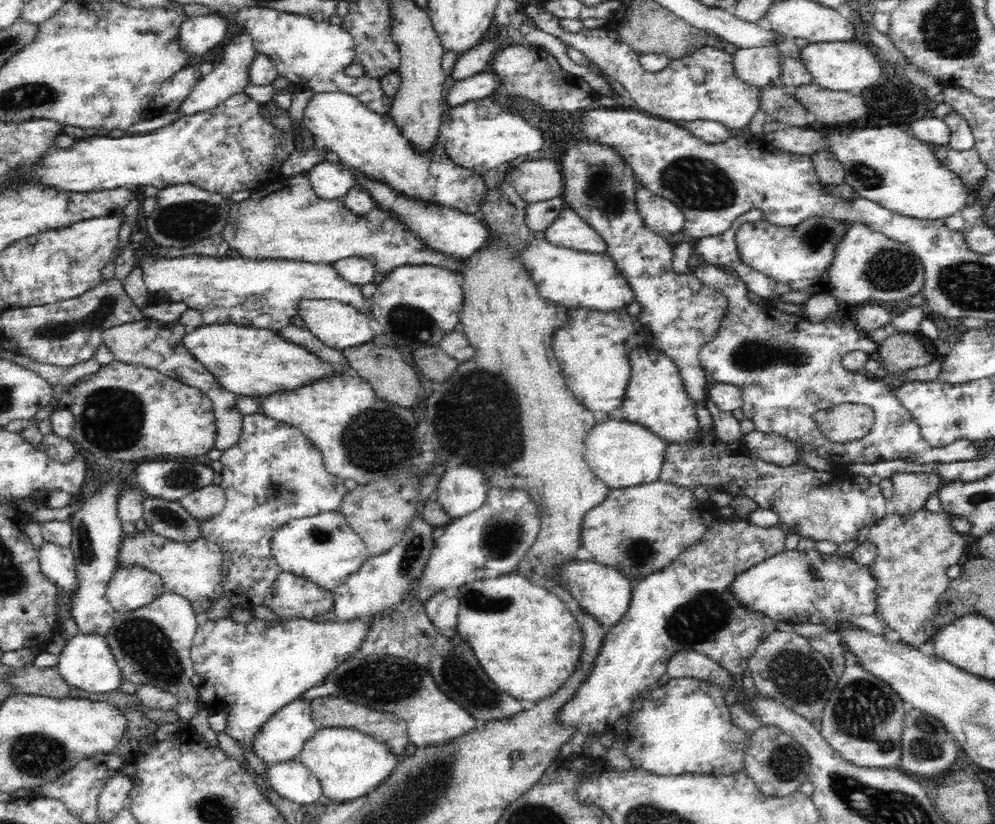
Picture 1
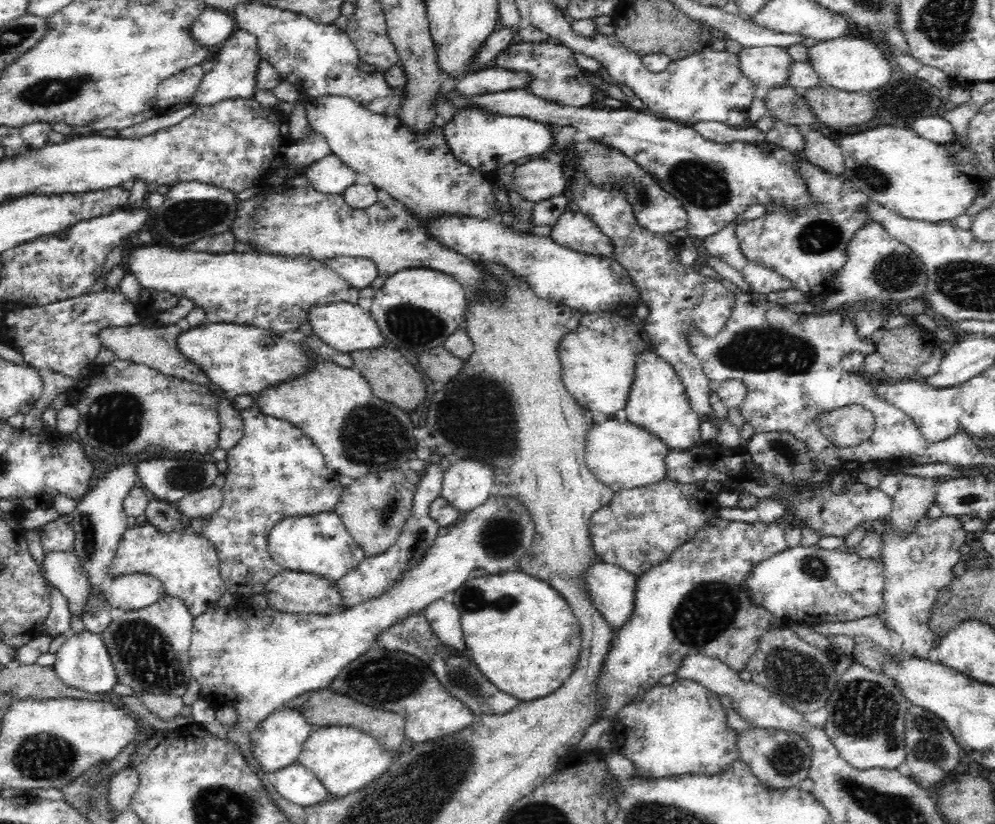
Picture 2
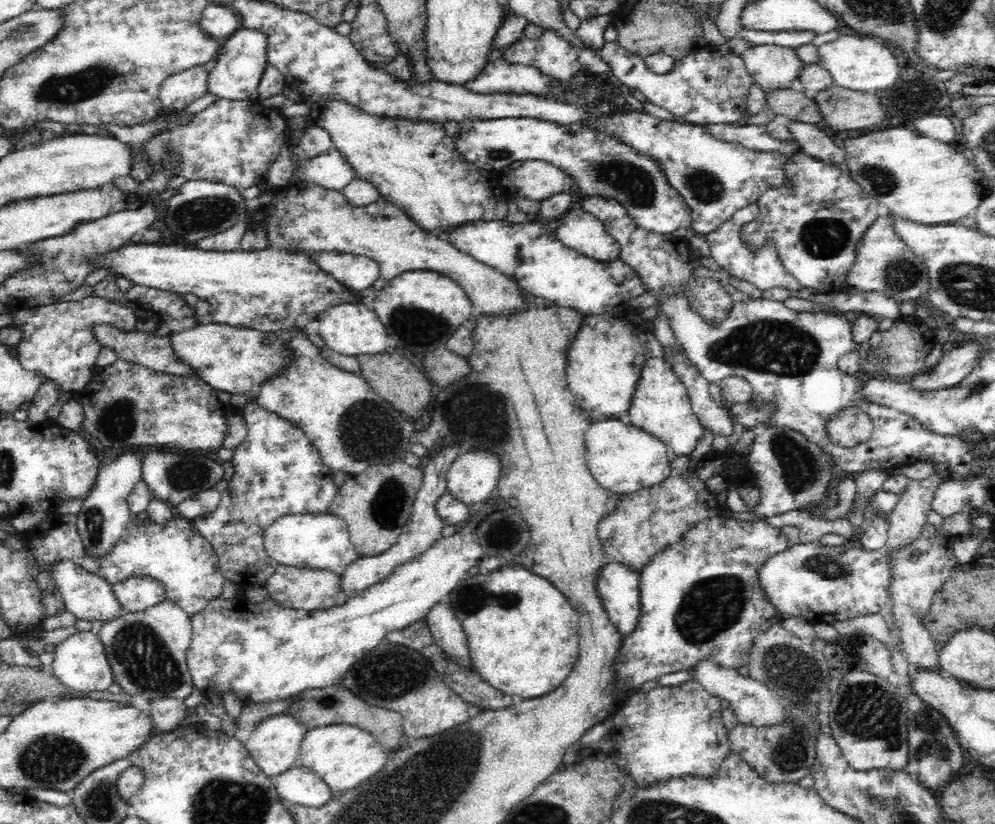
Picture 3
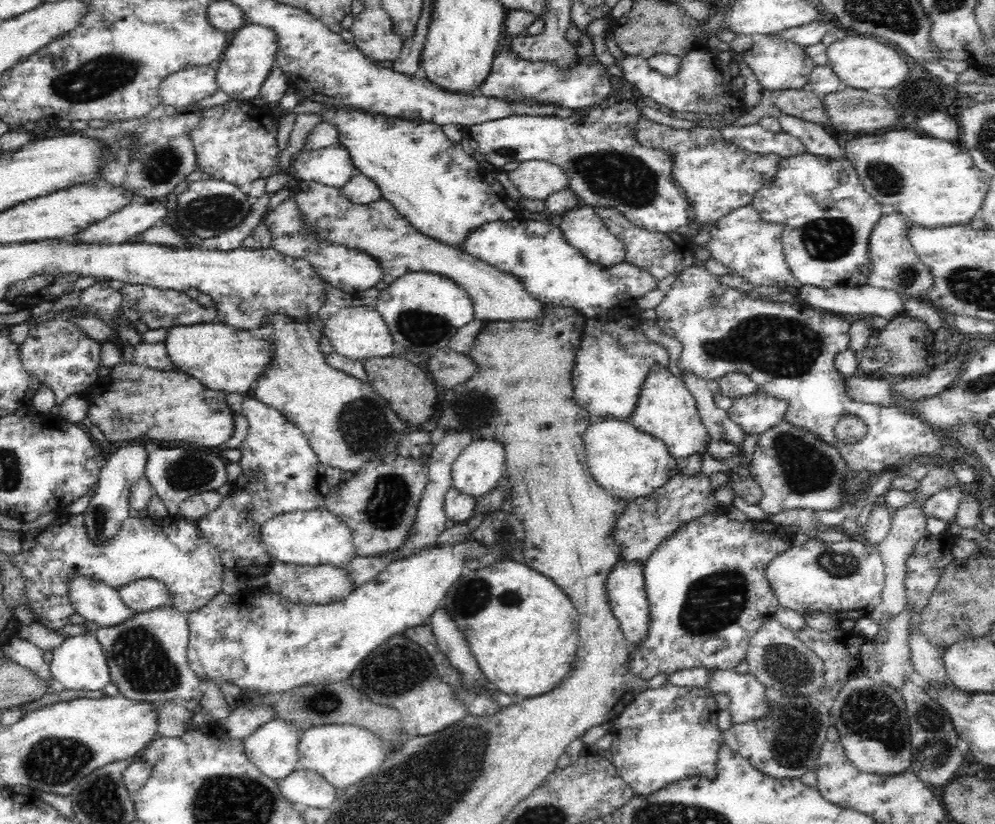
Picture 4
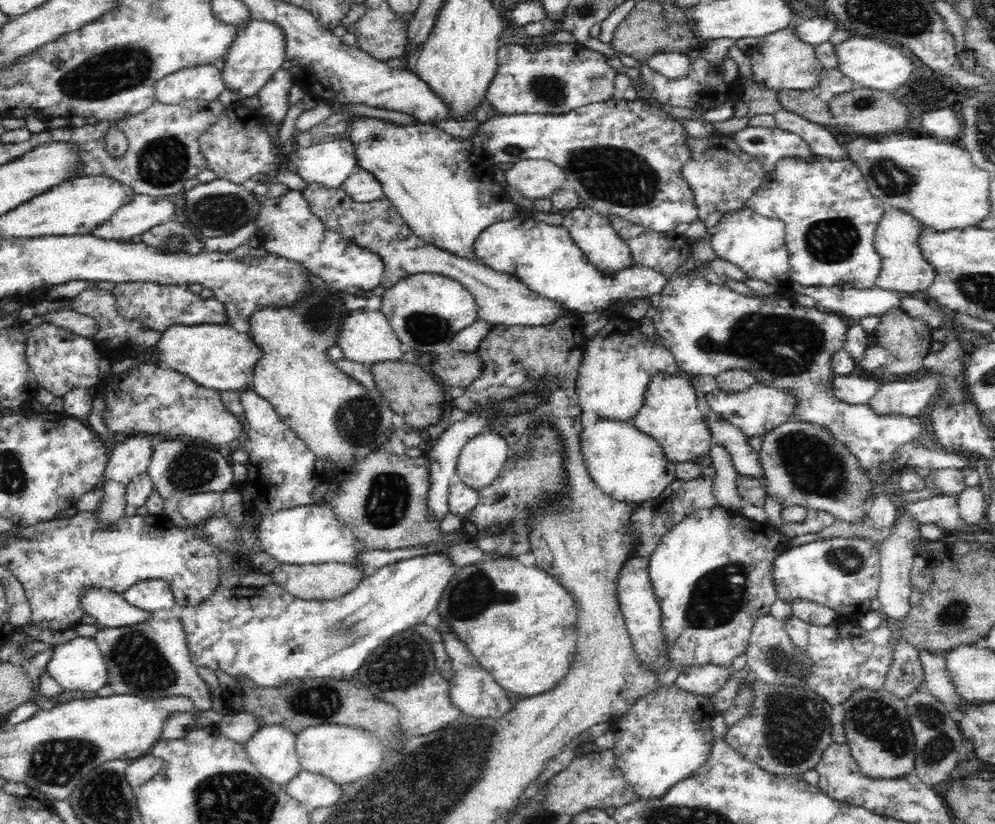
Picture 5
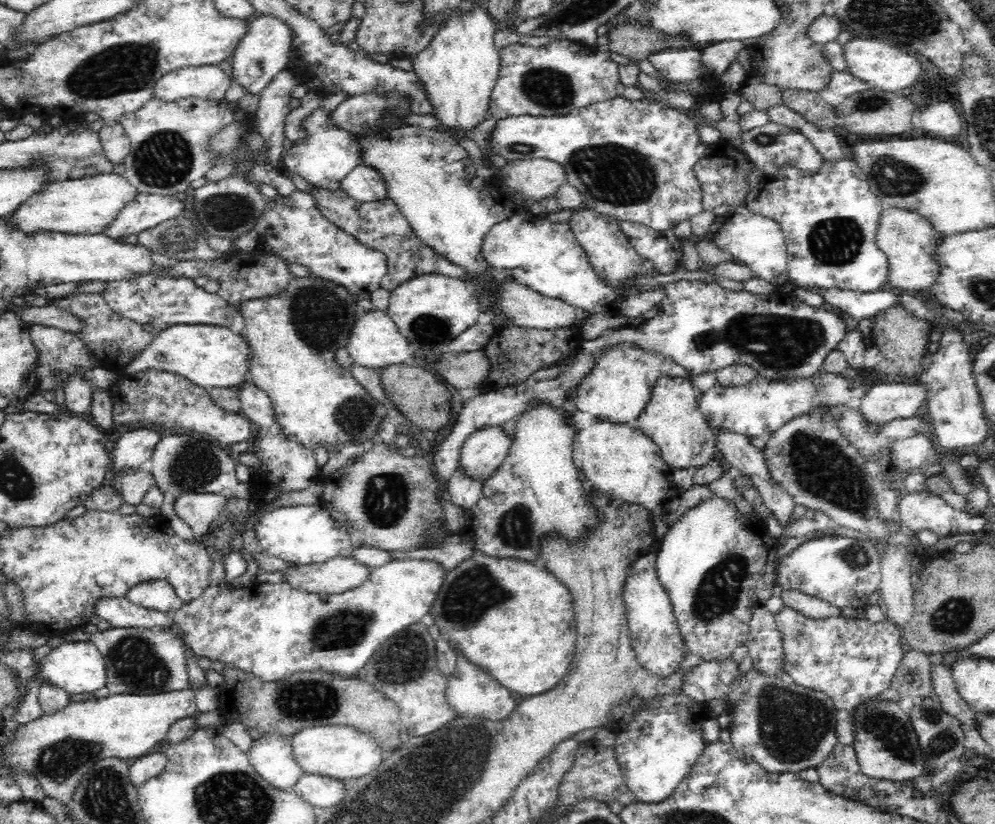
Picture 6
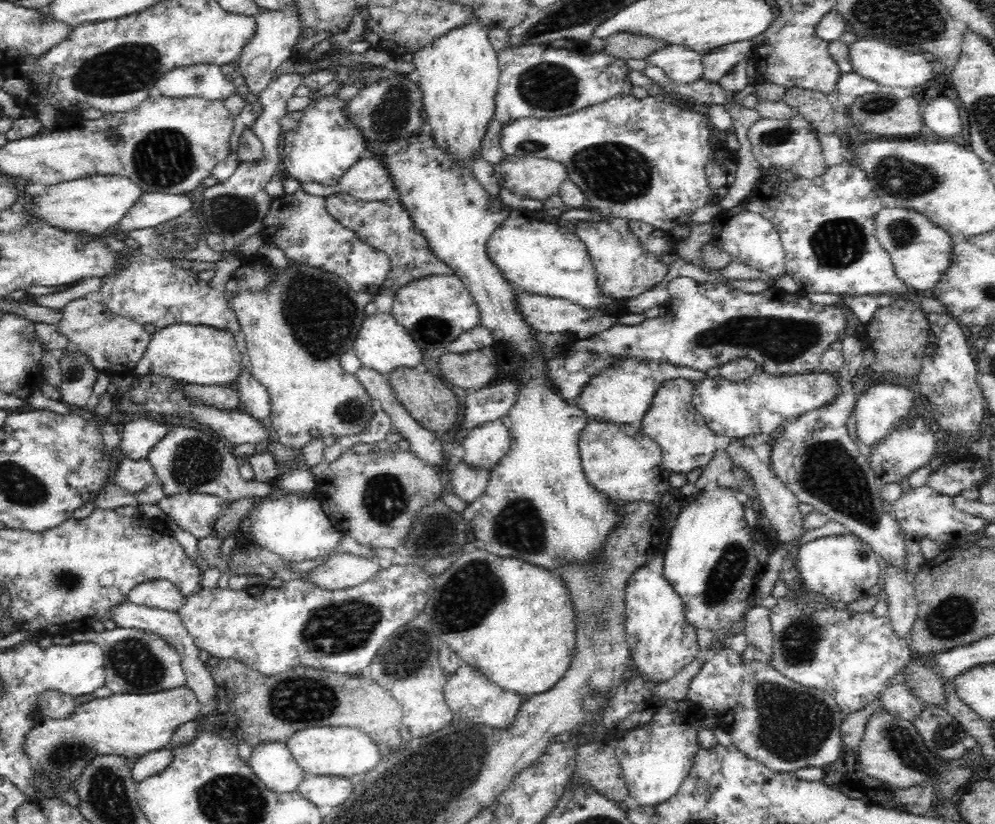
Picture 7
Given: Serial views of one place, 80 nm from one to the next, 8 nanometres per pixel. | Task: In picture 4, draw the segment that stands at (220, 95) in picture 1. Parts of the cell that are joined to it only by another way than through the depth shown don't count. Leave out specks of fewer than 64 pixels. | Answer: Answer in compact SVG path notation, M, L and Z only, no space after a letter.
M248 23L231 34L228 48L220 59L217 69L217 84L219 90L226 93L231 99L256 102L264 82L277 67L278 33L272 27L262 23Z

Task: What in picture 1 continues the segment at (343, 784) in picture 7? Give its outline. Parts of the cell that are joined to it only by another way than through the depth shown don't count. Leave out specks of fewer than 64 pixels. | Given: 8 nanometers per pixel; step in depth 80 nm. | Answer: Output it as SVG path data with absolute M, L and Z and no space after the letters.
M297 759L267 766L266 779L281 797L297 805L311 805L324 800L321 782Z

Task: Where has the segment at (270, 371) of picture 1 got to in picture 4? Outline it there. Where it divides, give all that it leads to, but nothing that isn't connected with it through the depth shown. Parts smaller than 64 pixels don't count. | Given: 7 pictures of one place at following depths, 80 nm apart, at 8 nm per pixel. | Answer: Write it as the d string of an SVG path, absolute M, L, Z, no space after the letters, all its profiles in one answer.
M200 323L193 325L176 325L167 329L164 345L169 361L178 371L189 374L204 386L215 391L225 393L238 392L250 393L255 384L256 377L269 363L271 346L266 340L252 336L248 330L234 328L224 323Z

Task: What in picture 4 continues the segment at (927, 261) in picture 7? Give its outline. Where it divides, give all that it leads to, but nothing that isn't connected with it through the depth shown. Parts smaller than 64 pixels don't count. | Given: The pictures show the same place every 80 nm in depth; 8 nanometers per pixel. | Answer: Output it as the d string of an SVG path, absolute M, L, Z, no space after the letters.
M900 212L881 216L870 234L870 257L872 272L868 276L868 285L881 289L894 290L903 298L924 297L933 285L930 267L926 266L910 242L910 228L913 223Z

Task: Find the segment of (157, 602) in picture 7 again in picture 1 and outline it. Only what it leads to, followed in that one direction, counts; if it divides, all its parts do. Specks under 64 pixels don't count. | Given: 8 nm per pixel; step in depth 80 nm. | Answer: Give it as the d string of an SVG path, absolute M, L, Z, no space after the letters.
M118 566L105 596L115 611L126 613L151 604L166 591L158 575L140 567Z

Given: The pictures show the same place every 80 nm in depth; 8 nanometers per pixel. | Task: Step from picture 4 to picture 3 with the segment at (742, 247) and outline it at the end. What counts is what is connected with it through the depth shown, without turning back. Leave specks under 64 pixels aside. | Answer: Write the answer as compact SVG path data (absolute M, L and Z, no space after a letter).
M756 204L742 207L740 210L734 212L728 220L720 224L716 230L709 232L706 235L706 241L708 242L711 252L709 256L731 275L738 277L742 282L748 281L754 284L760 291L772 287L782 287L791 291L800 289L802 287L800 283L798 283L796 278L782 265L780 255L778 254L778 247L776 247L774 241L770 245L768 254L759 258L752 253L750 246L744 242L742 237L744 226L756 220L758 215L760 215L760 209L756 207Z

